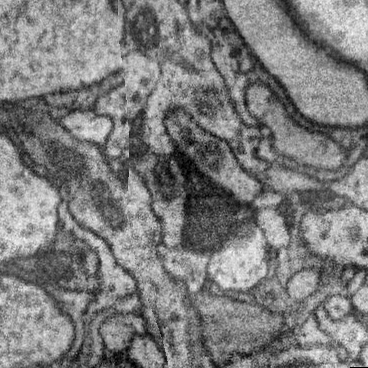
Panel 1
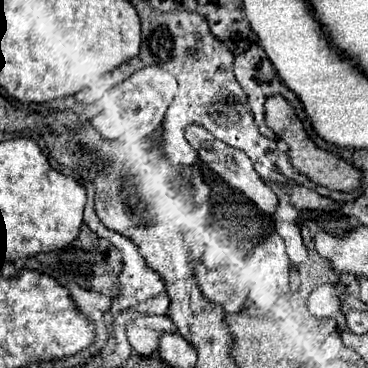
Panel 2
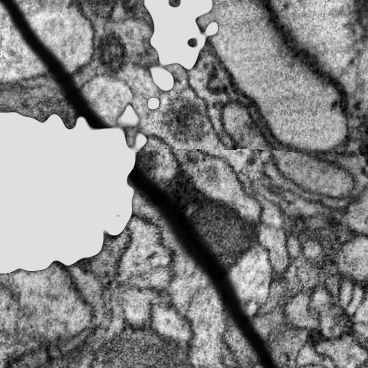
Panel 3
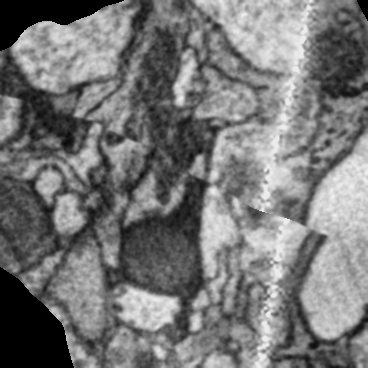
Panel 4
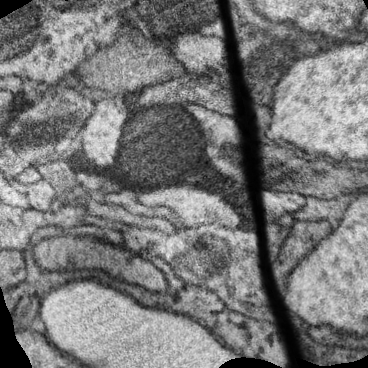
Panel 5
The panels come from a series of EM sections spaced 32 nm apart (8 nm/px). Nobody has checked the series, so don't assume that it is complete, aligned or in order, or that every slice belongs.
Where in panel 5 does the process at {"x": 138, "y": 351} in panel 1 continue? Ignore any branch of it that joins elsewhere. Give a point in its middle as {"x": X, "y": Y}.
{"x": 197, "y": 54}

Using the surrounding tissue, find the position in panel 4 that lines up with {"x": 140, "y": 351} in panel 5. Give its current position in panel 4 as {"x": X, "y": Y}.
{"x": 348, "y": 227}

